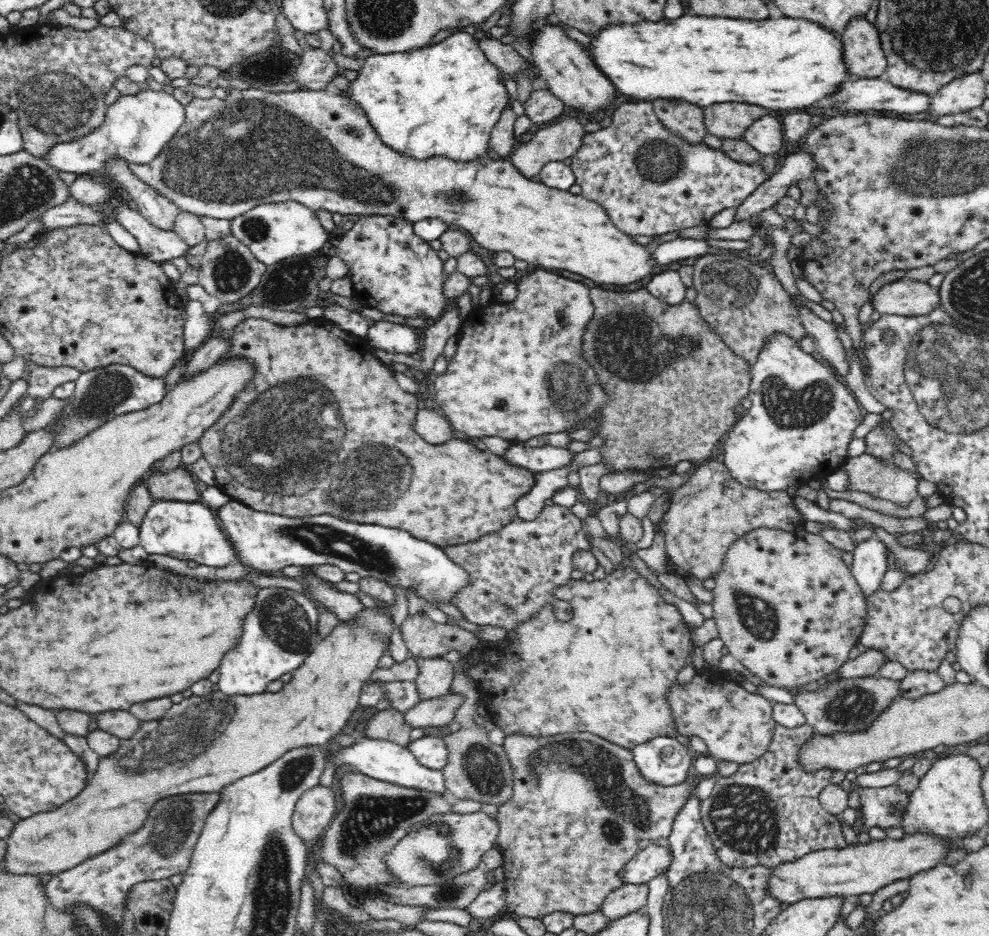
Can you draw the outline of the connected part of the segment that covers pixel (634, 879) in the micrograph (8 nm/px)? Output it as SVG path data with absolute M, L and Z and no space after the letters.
M651 841L632 860L629 860L618 872L622 884L639 885L650 882L656 874L664 872L670 866L670 849L665 841Z

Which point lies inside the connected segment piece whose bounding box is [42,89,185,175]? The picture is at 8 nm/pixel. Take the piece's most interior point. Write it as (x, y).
(137, 128)

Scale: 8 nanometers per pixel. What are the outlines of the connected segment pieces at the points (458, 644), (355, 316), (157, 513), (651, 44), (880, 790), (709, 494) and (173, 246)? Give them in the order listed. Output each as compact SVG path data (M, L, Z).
M418 614L406 617L401 635L410 654L414 658L424 659L444 657L452 650L466 657L473 654L480 640L471 631L454 625L435 623Z
M338 304L313 306L308 308L305 313L310 319L324 318L334 321L342 330L352 335L366 337L366 332L368 332L368 322L360 313L354 313Z
M155 500L148 509L145 519L139 526L140 545L148 555L160 554L183 561L194 561L198 565L211 566L212 568L224 568L237 562L238 555L234 547L230 545L227 534L216 522L216 516L212 514L210 506L199 501L178 502L169 500Z
M685 14L680 18L662 20L642 20L642 22L634 22L634 24L626 24L625 22L612 22L606 26L596 30L594 34L586 34L590 36L590 43L583 45L588 55L592 57L594 65L607 77L612 80L612 84L620 90L620 94L632 98L632 100L648 100L654 102L658 98L666 98L666 100L680 100L680 102L690 102L696 106L710 106L710 104L718 104L718 102L744 102L744 104L752 104L768 110L790 111L794 108L804 109L810 104L814 105L818 101L822 101L826 96L832 94L838 85L847 80L847 67L842 61L842 42L838 40L838 36L834 36L832 32L824 30L822 26L810 22L810 20L794 20L794 18L770 18L770 20L732 20L732 18L712 18L706 16L697 16Z
M897 784L872 786L872 788L857 785L856 789L860 799L858 810L862 814L862 824L866 832L874 827L882 828L882 830L885 831L890 828L903 828L903 816L905 813L905 806L910 802L910 792L901 790Z
M708 462L693 471L694 476L682 488L673 490L671 505L664 515L663 533L665 534L666 553L670 556L675 570L680 577L693 575L706 580L718 574L728 548L740 536L757 528L778 528L780 530L797 530L805 520L787 492L762 492L739 484L720 462Z
M129 202L115 207L115 220L138 241L139 254L163 266L172 258L186 254L189 246L173 230L162 230L132 206Z

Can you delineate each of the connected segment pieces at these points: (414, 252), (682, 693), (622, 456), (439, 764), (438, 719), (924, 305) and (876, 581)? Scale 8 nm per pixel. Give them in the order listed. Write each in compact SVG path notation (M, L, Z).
M360 216L350 231L346 231L336 254L346 263L349 279L353 284L353 296L364 305L375 307L386 315L398 314L406 318L435 319L442 316L451 301L444 294L445 263L438 257L430 243L420 238L413 229L413 222L394 216Z
M714 669L701 670L690 682L674 682L670 687L666 703L674 717L676 736L689 740L698 736L707 744L708 755L739 765L760 758L768 750L777 724L772 716L773 702L746 692L729 674Z
M592 288L590 290L595 311L583 336L582 354L586 358L594 358L594 370L600 374L598 378L600 378L608 394L610 394L609 404L604 407L602 414L599 414L595 420L592 420L590 429L593 433L608 439L606 440L606 444L601 447L604 449L604 463L610 464L610 466L613 466L618 471L666 468L666 466L676 466L686 460L693 463L697 461L704 462L710 457L714 445L720 442L720 438L726 432L730 432L737 424L737 414L735 413L734 406L747 397L751 383L751 374L748 373L748 363L730 352L730 348L722 342L722 339L710 329L710 325L702 318L695 303L684 300L679 305L670 306L654 300L647 288L640 288L638 292L640 294L634 296L634 302L628 302L628 298L626 298L624 292L608 292L608 290L600 290L600 288Z
M427 735L413 740L407 747L422 766L435 771L441 771L450 758L445 740L442 737Z
M449 693L439 698L422 700L404 713L404 720L415 728L441 727L455 720L456 711L466 700L460 693Z
M907 277L883 285L873 299L880 314L926 316L940 306L939 286Z
M874 536L860 540L853 555L851 573L867 598L880 588L889 567L890 549Z

